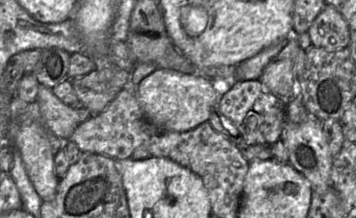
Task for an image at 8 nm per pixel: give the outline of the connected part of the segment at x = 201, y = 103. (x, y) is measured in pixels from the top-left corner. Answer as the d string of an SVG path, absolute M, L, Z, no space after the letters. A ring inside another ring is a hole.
M157 68L137 85L137 98L146 120L166 132L187 132L207 122L219 101L209 78L164 68Z

